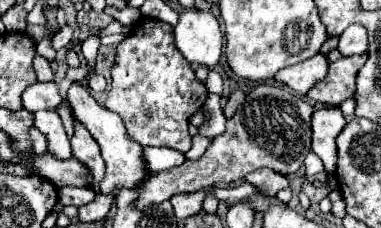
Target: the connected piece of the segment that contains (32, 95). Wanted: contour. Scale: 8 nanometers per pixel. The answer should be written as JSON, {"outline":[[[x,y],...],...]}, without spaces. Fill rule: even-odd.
{"outline":[[[34,83],[22,93],[22,107],[30,113],[40,109],[56,109],[62,103],[58,87],[54,83]]]}

